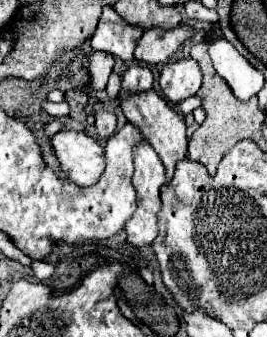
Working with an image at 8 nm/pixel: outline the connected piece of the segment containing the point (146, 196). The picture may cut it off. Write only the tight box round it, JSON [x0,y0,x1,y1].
[125,141,165,247]

